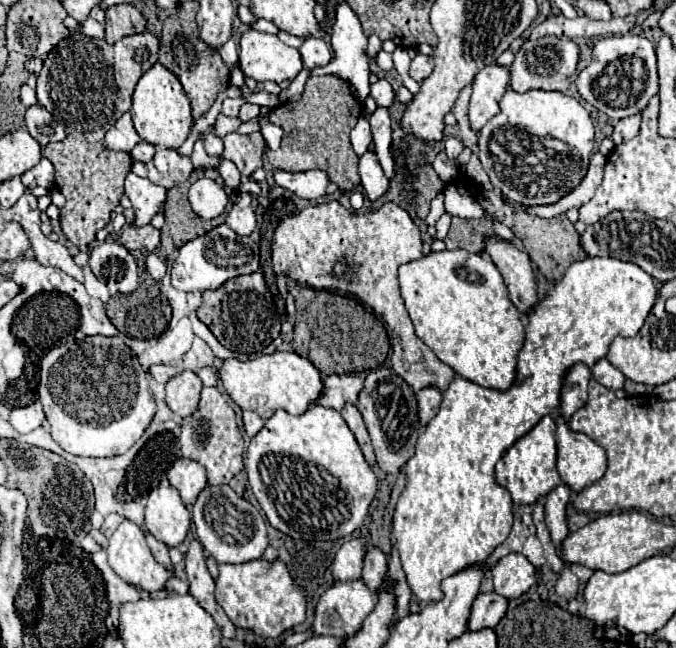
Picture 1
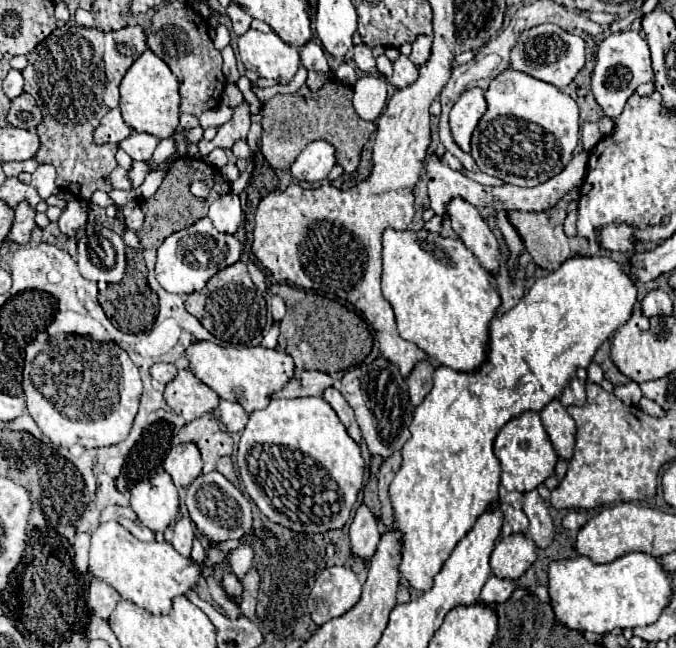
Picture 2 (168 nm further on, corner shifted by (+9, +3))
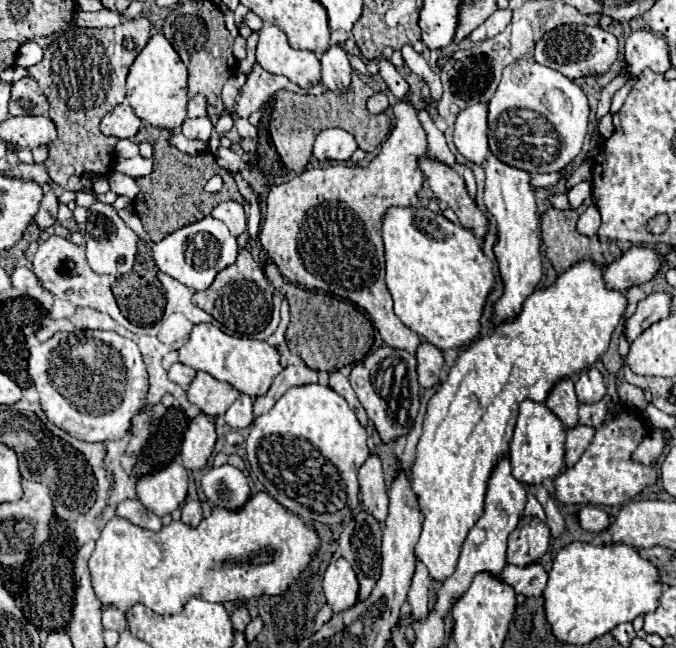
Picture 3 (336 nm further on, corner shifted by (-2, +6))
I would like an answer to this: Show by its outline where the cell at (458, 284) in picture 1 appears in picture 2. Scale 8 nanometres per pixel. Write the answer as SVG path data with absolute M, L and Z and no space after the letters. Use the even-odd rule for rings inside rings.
M395 230L383 232L383 276L381 288L385 300L391 304L397 320L397 330L403 340L417 344L431 360L453 370L477 370L487 356L489 322L501 304L493 286L491 274L479 264L473 252L459 238L443 238L427 230Z

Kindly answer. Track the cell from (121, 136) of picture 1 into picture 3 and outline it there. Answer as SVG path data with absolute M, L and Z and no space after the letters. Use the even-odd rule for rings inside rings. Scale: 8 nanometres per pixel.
M128 101L116 105L100 123L100 131L104 135L114 135L118 139L132 139L136 137L142 121L134 115Z

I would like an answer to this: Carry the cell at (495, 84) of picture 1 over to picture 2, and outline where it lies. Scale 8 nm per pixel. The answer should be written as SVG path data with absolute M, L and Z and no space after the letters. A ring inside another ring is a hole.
M471 88L471 90L463 92L461 98L455 102L455 106L449 114L449 126L451 126L455 144L463 152L471 152L471 148L469 148L471 134L477 128L477 122L485 114L485 110L487 110L487 102L485 102L481 88Z

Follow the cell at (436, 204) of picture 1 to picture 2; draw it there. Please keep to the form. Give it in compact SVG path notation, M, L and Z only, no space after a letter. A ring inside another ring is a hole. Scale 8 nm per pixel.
M461 168L461 172L465 174L467 177L471 178L472 180L486 186L503 186L503 184L505 184L503 180L487 175L482 172L479 172L479 173L471 172L471 171L465 170L465 168Z

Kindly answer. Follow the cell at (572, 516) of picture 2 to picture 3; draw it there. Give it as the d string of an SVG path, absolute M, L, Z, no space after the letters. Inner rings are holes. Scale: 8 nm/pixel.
M594 505L582 507L578 511L578 521L580 521L582 529L594 531L594 533L600 533L600 531L604 531L610 525L608 513L604 509L600 509L600 507L594 507Z

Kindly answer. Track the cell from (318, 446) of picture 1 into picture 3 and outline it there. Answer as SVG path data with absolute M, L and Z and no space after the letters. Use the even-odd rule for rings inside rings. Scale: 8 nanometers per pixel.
M312 383L288 389L268 413L254 419L246 445L254 475L288 511L338 525L358 507L358 469L370 455L368 433L330 387Z

